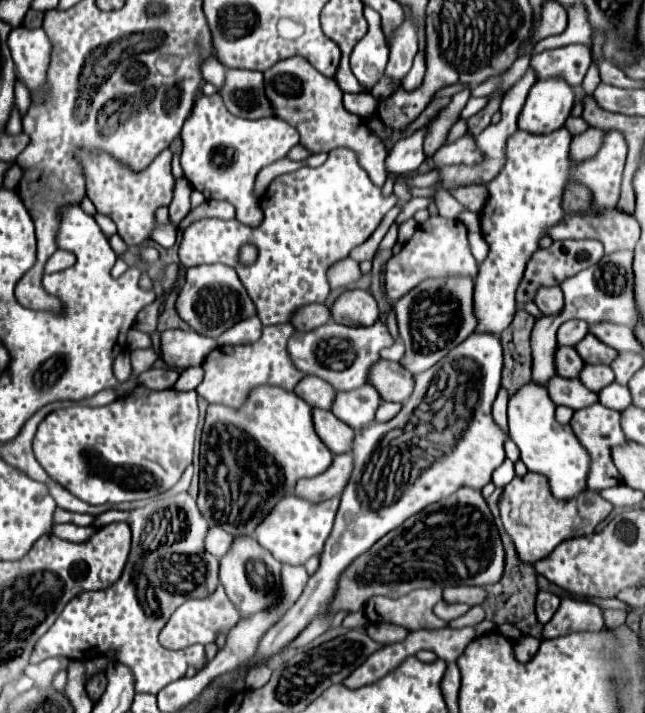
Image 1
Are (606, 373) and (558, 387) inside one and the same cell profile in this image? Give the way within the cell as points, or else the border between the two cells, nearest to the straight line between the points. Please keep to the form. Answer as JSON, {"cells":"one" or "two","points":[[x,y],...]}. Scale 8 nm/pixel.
{"cells":"two","points":[[578,378],[580,379],[580,382],[584,384],[586,388],[588,388],[588,390],[597,393]]}

